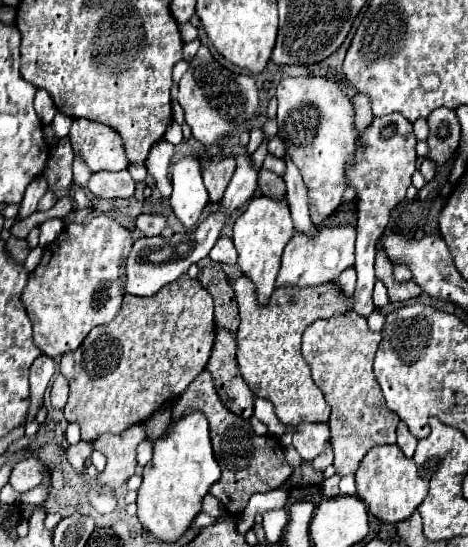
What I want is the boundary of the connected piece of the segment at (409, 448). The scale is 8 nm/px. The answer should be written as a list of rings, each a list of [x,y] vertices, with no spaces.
[[[400,421],[400,425],[398,425],[398,441],[396,443],[404,451],[406,457],[412,457],[414,455],[414,449],[416,449],[418,439],[408,431],[408,427],[406,427],[404,421]]]

